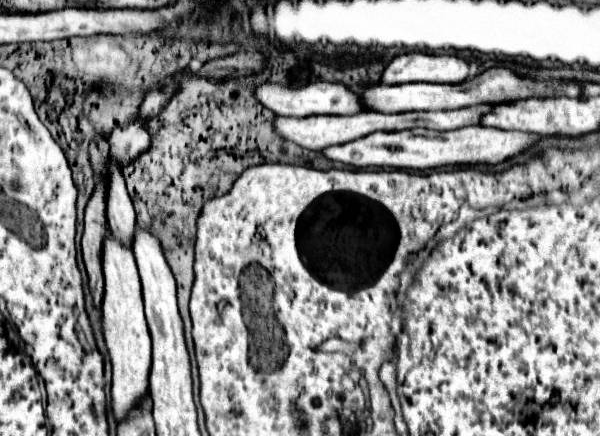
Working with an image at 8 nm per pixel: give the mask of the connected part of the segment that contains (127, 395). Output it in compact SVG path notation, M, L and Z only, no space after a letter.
M110 230L104 240L102 266L106 292L102 298L102 316L104 316L104 338L112 362L112 408L116 420L122 420L132 406L136 406L142 396L148 392L148 374L150 374L150 332L144 318L142 288L136 268L134 254L128 246L122 246L112 238Z

